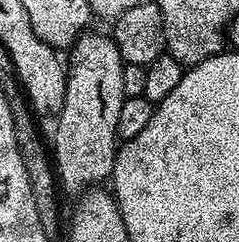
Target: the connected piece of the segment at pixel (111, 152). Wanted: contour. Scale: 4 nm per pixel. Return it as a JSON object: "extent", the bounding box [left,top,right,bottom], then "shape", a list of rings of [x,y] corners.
{"extent":[51,31,127,192],"shape":[[[97,31],[90,35],[82,33],[68,48],[65,100],[60,113],[55,116],[57,128],[53,131],[51,159],[60,186],[69,191],[76,192],[86,185],[104,184],[101,182],[112,176],[119,146],[119,109],[123,109],[123,101],[127,97],[123,89],[124,68],[117,43],[108,34],[100,35]]]}

